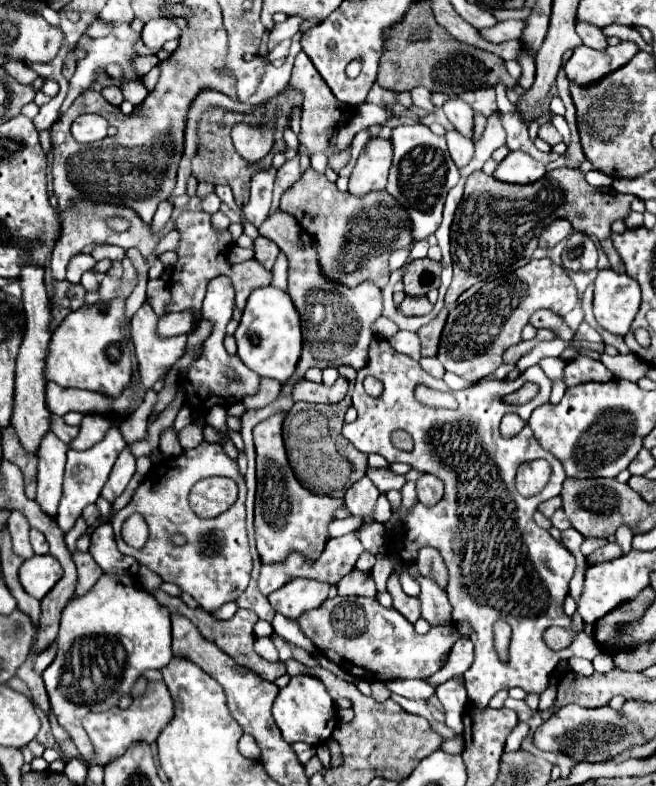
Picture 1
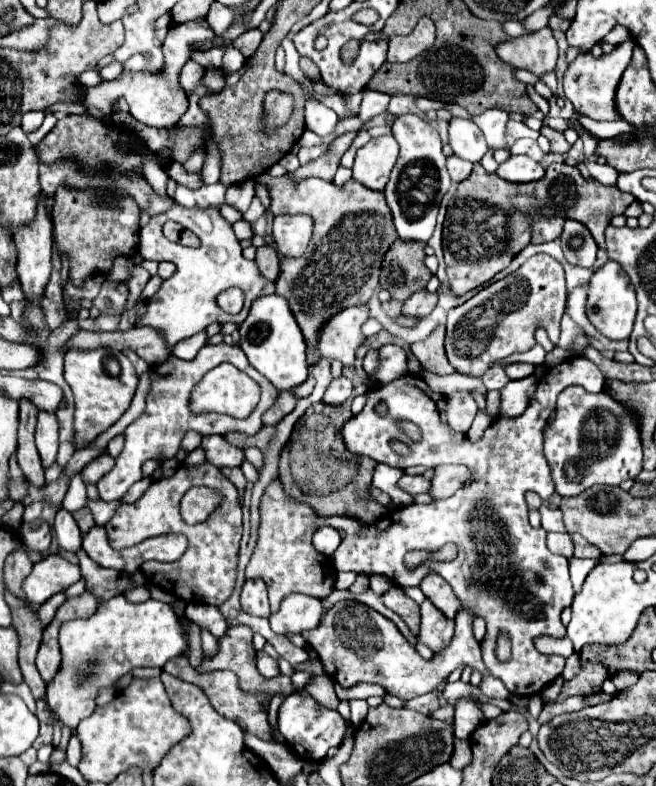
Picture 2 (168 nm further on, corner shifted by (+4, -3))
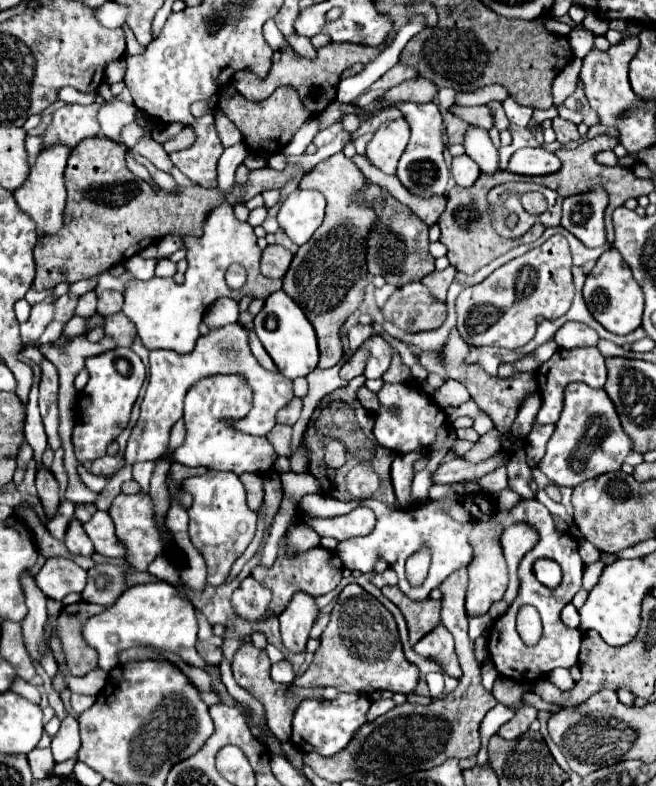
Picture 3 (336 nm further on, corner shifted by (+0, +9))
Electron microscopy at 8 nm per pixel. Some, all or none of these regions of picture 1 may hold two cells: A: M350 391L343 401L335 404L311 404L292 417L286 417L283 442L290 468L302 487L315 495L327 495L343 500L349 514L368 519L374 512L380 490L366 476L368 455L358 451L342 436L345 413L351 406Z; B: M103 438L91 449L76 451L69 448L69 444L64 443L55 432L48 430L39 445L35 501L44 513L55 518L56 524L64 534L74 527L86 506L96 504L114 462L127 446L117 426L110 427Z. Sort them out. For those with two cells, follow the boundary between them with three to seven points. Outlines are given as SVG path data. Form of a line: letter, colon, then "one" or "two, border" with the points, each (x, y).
A: two, border (365, 476), (361, 476), (344, 492), (343, 500)
B: two, border (69, 448), (66, 452), (61, 497), (58, 501), (55, 517)

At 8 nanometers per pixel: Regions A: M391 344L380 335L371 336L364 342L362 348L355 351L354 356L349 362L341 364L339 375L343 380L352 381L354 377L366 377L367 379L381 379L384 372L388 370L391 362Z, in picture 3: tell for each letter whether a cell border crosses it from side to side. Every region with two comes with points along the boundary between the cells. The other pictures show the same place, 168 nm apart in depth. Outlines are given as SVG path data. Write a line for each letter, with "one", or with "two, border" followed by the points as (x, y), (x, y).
A: two, border (362, 348), (367, 354), (364, 359), (363, 374)

